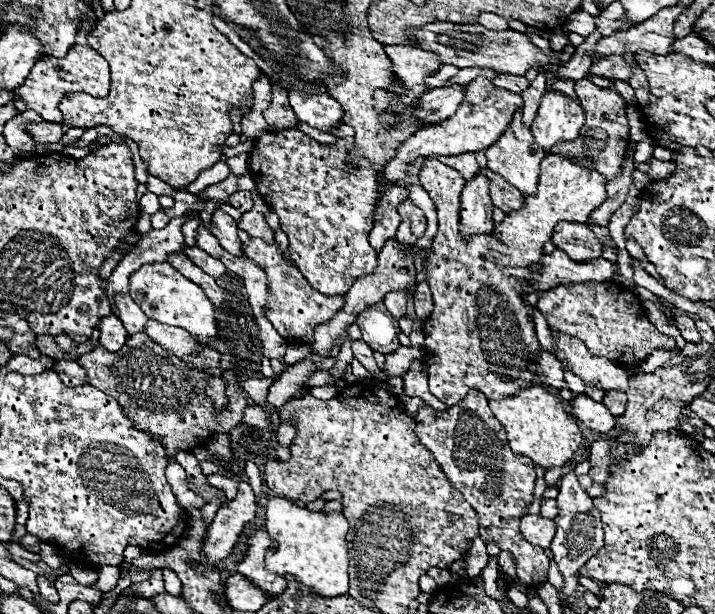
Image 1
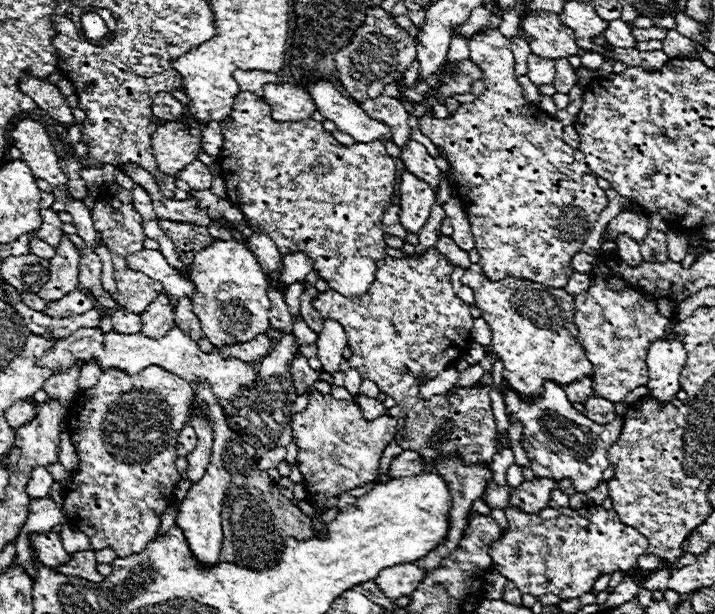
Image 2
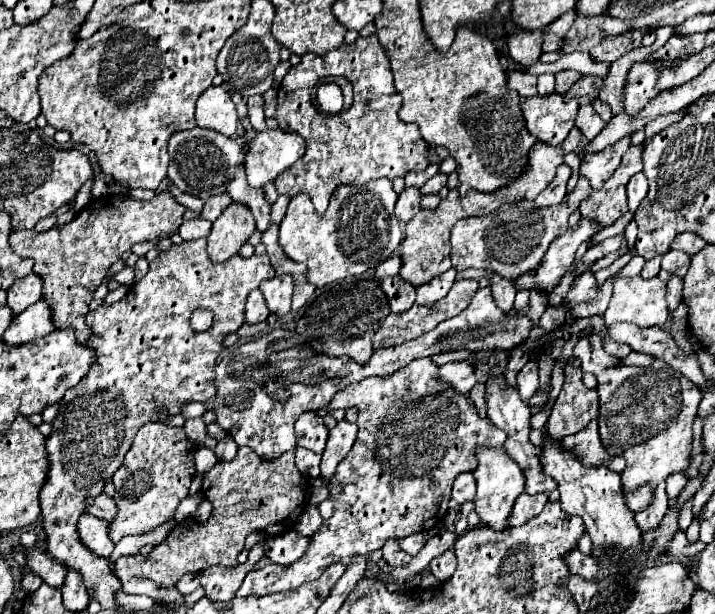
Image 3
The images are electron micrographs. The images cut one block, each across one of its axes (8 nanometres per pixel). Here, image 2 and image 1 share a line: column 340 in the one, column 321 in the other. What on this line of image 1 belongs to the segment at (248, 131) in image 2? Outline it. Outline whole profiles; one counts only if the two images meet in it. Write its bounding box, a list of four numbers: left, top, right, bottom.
[250,128,408,296]

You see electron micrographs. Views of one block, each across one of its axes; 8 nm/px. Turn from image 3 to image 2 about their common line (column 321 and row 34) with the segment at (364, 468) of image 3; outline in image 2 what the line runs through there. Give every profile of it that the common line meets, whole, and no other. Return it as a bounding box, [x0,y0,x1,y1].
[522,12,580,60]

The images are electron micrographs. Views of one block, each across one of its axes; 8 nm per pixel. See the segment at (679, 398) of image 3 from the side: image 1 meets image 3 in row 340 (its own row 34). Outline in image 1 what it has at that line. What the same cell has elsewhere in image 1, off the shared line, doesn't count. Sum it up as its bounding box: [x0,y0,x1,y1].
[566,10,594,36]

